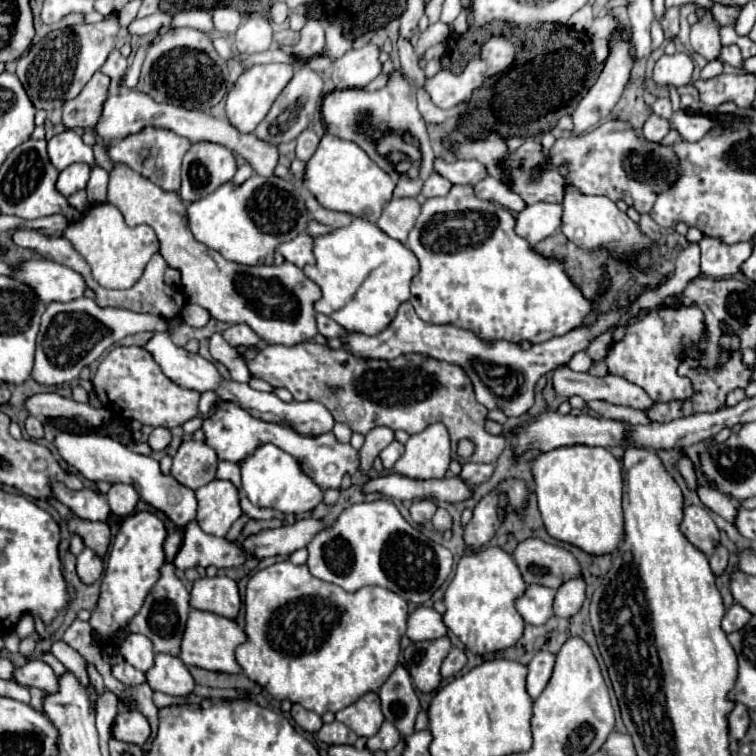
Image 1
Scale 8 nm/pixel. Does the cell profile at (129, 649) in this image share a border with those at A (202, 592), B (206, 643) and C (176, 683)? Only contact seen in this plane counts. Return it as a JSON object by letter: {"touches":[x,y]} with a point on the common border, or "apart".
{"A":"apart","B":"apart","C":{"touches":[153,663]}}

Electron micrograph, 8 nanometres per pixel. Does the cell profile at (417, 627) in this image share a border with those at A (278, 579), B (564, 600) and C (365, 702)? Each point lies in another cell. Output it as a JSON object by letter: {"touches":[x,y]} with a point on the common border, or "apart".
{"A":{"touches":[405,623]},"B":"apart","C":"apart"}

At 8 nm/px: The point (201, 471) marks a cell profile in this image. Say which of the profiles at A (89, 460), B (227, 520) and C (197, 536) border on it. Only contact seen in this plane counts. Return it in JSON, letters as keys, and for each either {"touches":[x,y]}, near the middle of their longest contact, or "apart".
{"A":{"touches":[180,482]},"B":{"touches":[204,484]},"C":"apart"}

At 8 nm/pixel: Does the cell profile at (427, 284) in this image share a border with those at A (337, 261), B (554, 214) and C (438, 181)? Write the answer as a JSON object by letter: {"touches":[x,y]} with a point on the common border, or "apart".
{"A":{"touches":[416,272]},"B":{"touches":[521,235]},"C":{"touches":[438,195]}}

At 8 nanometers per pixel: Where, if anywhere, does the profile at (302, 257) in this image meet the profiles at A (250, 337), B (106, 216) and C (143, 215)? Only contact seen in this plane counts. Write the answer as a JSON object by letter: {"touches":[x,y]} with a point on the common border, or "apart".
{"A":"apart","B":"apart","C":{"touches":[294,264]}}

